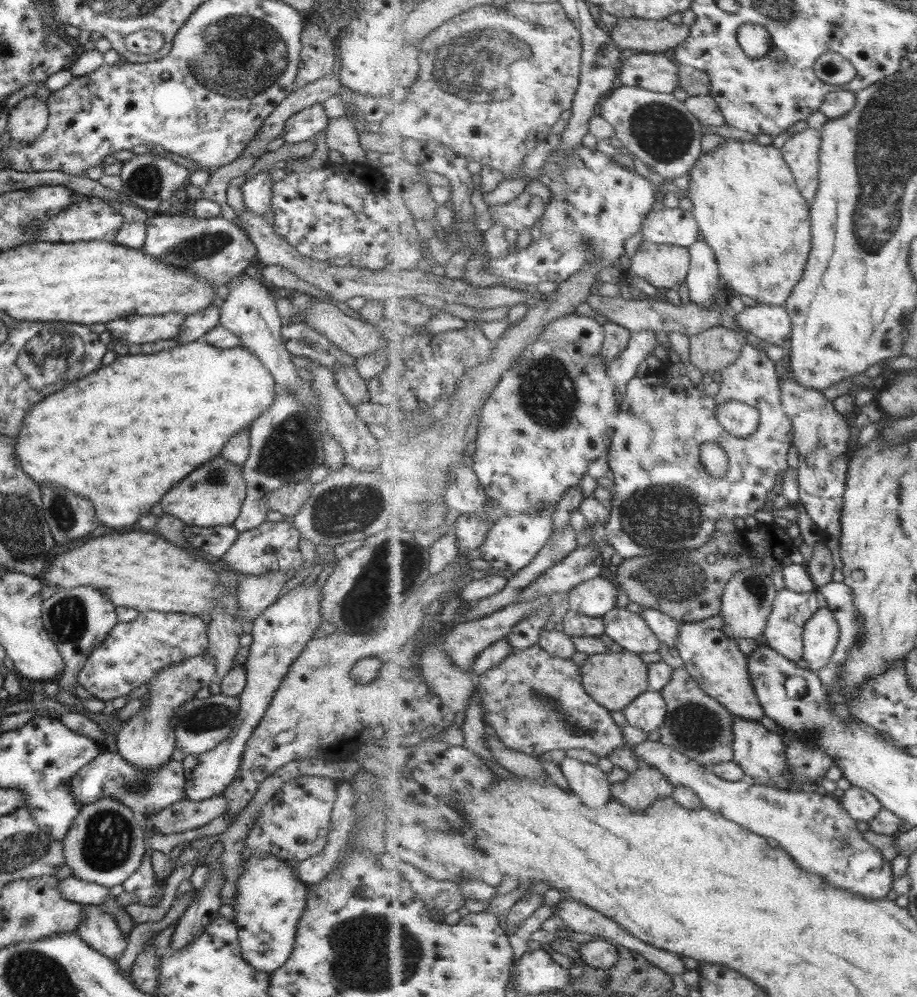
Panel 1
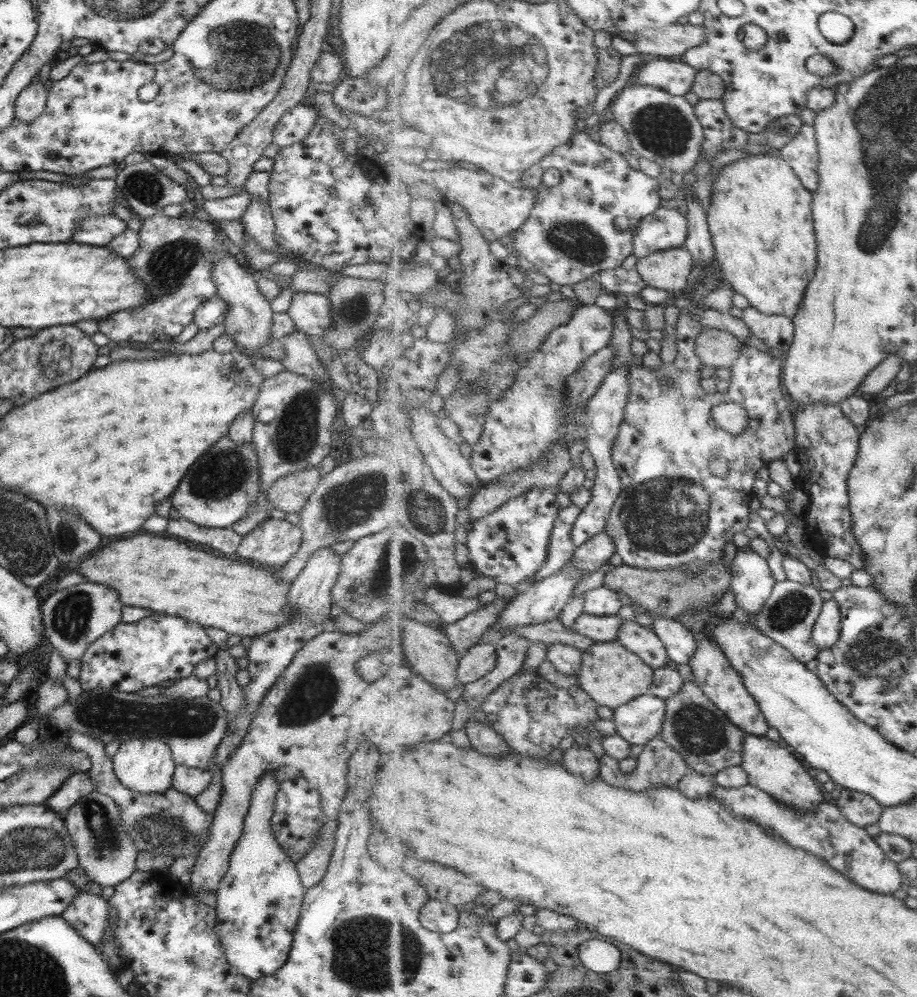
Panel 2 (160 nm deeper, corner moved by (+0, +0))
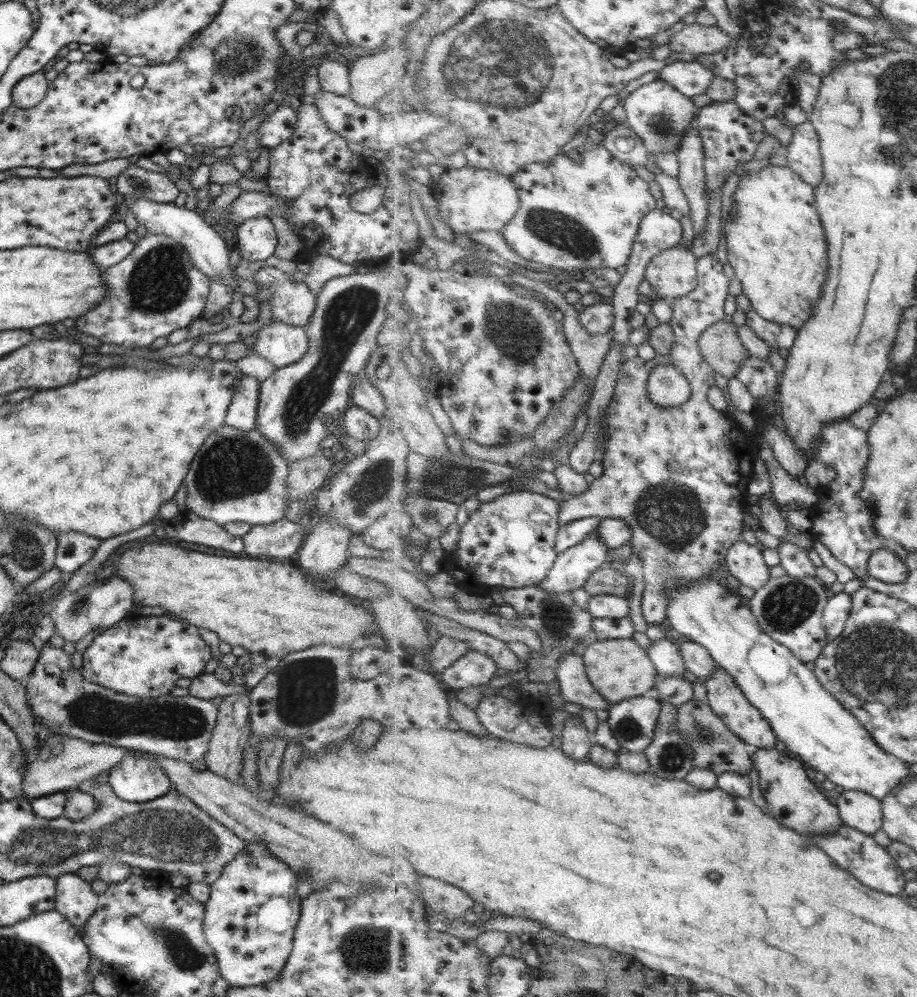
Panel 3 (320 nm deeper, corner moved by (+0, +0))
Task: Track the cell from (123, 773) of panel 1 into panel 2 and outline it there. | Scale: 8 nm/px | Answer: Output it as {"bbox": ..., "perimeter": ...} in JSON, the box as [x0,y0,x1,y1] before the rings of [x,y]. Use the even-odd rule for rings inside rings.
{"bbox":[43,772,96,816],"perimeter":[[[73,772],[69,778],[65,779],[59,788],[47,797],[43,806],[60,816],[64,816],[68,808],[77,802],[78,798],[89,794],[89,791],[95,791],[96,786],[84,772]]]}

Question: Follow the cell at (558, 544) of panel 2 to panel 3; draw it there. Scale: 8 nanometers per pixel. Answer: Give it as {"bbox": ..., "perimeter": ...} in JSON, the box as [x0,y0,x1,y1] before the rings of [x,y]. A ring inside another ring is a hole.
{"bbox":[560,253,781,625],"perimeter":[[[714,253],[708,255],[702,255],[698,258],[698,285],[693,292],[690,292],[687,296],[677,298],[672,300],[672,305],[670,308],[673,310],[672,317],[670,319],[671,326],[673,327],[673,332],[675,333],[676,339],[675,344],[673,345],[673,350],[669,354],[655,354],[655,358],[649,361],[645,361],[639,358],[629,359],[627,362],[623,363],[623,370],[617,380],[617,388],[615,388],[615,397],[611,402],[611,407],[608,410],[607,421],[609,421],[609,440],[606,444],[606,453],[604,454],[604,460],[602,461],[603,473],[602,475],[594,479],[590,483],[590,487],[585,491],[585,494],[579,494],[579,496],[570,496],[566,497],[561,504],[560,511],[560,524],[566,525],[567,523],[573,521],[580,521],[581,518],[587,518],[589,516],[598,516],[599,518],[611,517],[611,518],[620,518],[621,520],[627,521],[630,524],[630,527],[633,531],[632,539],[630,544],[633,546],[633,552],[637,553],[641,559],[641,567],[643,570],[643,577],[645,582],[645,589],[642,594],[641,607],[642,614],[646,619],[648,625],[658,625],[660,622],[663,622],[667,618],[666,610],[668,605],[668,592],[673,587],[680,587],[681,585],[691,585],[692,582],[700,581],[700,578],[707,573],[715,574],[721,565],[726,566],[727,556],[729,549],[736,544],[737,541],[741,540],[741,534],[746,529],[745,525],[745,510],[749,508],[748,496],[751,495],[751,485],[753,480],[756,478],[756,474],[753,471],[753,461],[758,456],[758,448],[756,447],[757,443],[755,440],[759,438],[759,435],[762,434],[763,427],[762,421],[766,419],[767,425],[780,424],[779,416],[779,394],[780,394],[780,380],[781,374],[777,373],[777,370],[773,368],[773,364],[768,360],[761,358],[754,358],[749,356],[749,359],[745,360],[745,363],[741,364],[741,369],[737,373],[736,379],[739,380],[747,390],[750,392],[751,396],[755,399],[753,416],[754,419],[760,424],[757,431],[754,433],[746,433],[739,426],[738,422],[735,421],[735,418],[731,413],[727,413],[726,410],[715,410],[709,400],[707,400],[707,392],[711,390],[711,386],[715,385],[715,373],[716,371],[709,366],[709,363],[705,361],[704,354],[700,349],[700,338],[701,335],[711,326],[725,320],[725,300],[729,296],[729,280],[730,278],[725,276],[723,272],[723,263],[719,262],[717,256]],[[660,364],[666,364],[675,366],[677,370],[681,372],[690,382],[692,387],[692,398],[681,407],[659,407],[657,403],[651,402],[649,400],[649,394],[647,394],[647,375],[653,372],[653,368],[660,366]]]}

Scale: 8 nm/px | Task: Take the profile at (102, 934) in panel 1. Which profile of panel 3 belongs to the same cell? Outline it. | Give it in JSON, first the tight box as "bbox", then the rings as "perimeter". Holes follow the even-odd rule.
{"bbox":[53,873,97,930],"perimeter":[[[75,873],[59,874],[55,880],[53,909],[77,930],[97,908],[97,894]]]}

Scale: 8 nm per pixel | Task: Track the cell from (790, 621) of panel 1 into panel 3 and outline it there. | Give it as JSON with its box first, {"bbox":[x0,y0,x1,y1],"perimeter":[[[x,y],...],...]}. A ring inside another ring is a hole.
{"bbox":[749,574,829,662],"perimeter":[[[786,574],[772,578],[756,591],[749,606],[769,636],[787,646],[803,662],[815,662],[829,644],[828,630],[824,624],[824,611],[829,599],[827,586],[818,579],[797,578]]]}

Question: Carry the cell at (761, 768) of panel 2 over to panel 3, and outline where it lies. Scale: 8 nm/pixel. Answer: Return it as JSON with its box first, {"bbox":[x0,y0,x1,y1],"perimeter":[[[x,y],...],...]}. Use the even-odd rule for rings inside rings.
{"bbox":[753,748,844,835],"perimeter":[[[759,748],[753,755],[753,760],[759,774],[760,790],[773,818],[802,835],[827,834],[840,830],[844,822],[838,806],[827,800],[825,794],[809,780],[809,774],[805,772],[799,758],[791,758],[784,755],[784,751],[774,748]]]}

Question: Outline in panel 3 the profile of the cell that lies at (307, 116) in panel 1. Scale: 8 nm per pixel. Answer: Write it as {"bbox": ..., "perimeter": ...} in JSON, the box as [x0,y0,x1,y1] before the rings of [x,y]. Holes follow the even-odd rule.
{"bbox":[258,103,295,149],"perimeter":[[[281,103],[258,126],[258,143],[267,149],[279,145],[291,136],[295,123],[294,103]]]}

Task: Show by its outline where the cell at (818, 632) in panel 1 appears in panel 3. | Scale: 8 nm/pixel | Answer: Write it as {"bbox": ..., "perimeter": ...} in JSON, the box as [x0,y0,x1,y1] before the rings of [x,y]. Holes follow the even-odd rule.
{"bbox":[824,592,853,641],"perimeter":[[[845,592],[837,593],[828,600],[824,611],[824,624],[828,630],[828,641],[835,641],[844,633],[851,609],[853,597]]]}

